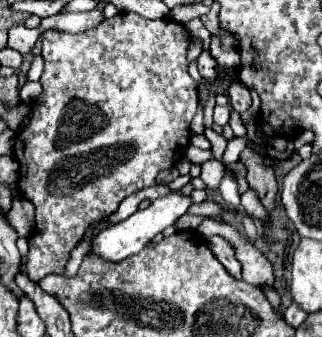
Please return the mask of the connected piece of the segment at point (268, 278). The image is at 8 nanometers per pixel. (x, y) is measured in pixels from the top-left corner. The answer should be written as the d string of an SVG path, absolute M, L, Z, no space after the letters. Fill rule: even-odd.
M207 218L207 220L201 222L197 232L203 234L203 236L217 234L233 246L235 256L241 262L245 282L249 282L253 286L259 286L259 288L275 288L273 264L263 256L261 250L257 250L249 240L245 240L235 226L219 224L219 222L213 222L213 220Z

